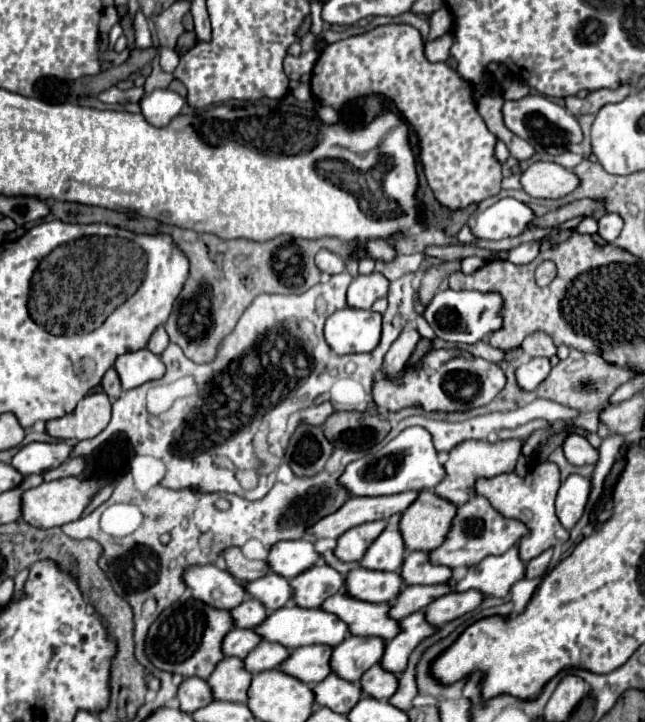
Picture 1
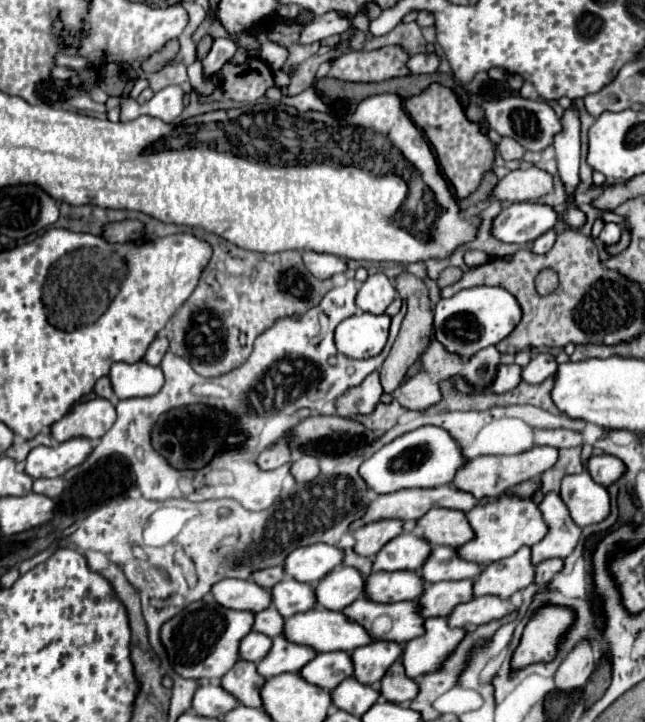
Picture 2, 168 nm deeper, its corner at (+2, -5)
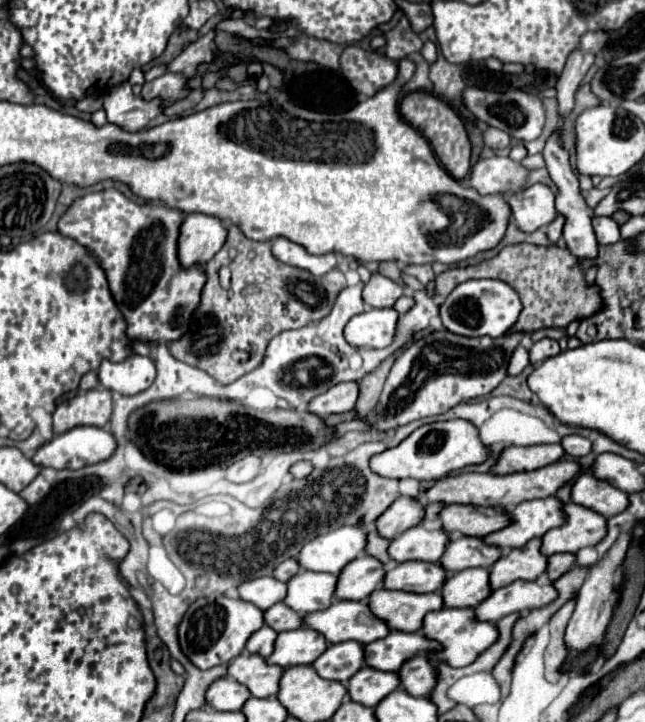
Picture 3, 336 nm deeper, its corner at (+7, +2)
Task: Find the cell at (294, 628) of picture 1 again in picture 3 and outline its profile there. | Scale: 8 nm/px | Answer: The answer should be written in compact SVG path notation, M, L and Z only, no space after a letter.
M333 601L325 611L309 613L305 625L325 633L329 643L359 641L363 645L389 635L389 627L383 619L375 617L367 601Z

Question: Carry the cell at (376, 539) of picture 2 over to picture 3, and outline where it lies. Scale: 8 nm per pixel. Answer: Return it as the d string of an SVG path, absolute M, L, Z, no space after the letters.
M399 497L379 519L377 531L385 539L395 539L407 529L419 525L425 517L425 503L417 497Z

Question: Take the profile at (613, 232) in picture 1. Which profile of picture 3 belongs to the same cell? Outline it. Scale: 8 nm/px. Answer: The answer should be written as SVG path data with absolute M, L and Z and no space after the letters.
M593 217L591 225L593 225L593 231L597 235L599 245L613 245L613 243L621 241L619 225L611 217Z

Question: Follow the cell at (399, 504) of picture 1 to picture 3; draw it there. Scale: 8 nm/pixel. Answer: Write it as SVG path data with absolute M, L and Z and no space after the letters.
M557 461L547 465L545 469L535 469L533 473L511 473L511 475L495 475L495 473L461 473L455 477L439 479L427 493L425 501L443 501L451 503L469 503L469 505L505 505L513 509L515 505L529 499L543 499L555 495L565 483L573 481L581 473L581 465L577 461Z

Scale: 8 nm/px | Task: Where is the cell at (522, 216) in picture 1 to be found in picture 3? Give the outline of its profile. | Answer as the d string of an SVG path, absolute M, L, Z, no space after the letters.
M543 183L525 187L523 191L513 193L507 201L513 209L513 219L525 233L537 231L557 217L555 193Z

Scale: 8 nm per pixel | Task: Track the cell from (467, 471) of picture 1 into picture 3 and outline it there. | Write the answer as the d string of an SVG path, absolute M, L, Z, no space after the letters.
M559 443L553 445L533 445L533 447L509 447L501 453L493 473L507 475L517 471L535 471L539 467L551 465L565 455Z

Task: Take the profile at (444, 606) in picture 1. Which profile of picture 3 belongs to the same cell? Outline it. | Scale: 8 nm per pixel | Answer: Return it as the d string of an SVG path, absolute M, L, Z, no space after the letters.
M515 581L507 587L501 587L489 597L489 601L483 601L479 607L475 607L479 621L499 621L509 613L525 613L531 609L545 607L557 599L557 589L553 583L535 583L535 581Z

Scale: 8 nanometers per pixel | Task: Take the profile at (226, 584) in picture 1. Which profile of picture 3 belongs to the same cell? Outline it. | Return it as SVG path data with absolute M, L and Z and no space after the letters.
M259 577L239 585L239 595L243 601L257 605L261 611L267 611L271 605L279 603L287 595L287 585L275 577Z

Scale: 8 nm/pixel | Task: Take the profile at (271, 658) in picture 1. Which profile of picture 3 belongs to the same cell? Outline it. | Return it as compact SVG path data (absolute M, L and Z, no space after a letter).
M301 627L289 633L279 633L273 655L267 659L273 665L293 667L293 665L311 665L325 649L329 641L311 627Z

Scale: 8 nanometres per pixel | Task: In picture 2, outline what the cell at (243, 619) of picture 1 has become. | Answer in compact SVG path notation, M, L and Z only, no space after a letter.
M270 606L270 608L254 614L254 626L252 626L252 630L254 632L262 632L262 634L274 638L274 636L282 634L282 624L284 624L284 618L276 612L274 606Z

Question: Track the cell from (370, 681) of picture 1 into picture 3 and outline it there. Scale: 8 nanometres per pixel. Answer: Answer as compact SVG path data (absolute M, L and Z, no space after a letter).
M413 657L401 669L401 687L413 697L429 697L437 687L439 673L427 657Z

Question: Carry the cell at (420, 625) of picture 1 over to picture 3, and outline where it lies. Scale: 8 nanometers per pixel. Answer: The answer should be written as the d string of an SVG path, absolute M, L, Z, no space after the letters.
M445 607L441 611L429 613L425 617L425 623L423 623L423 633L427 637L433 637L435 641L441 641L441 645L445 645L445 649L441 653L433 653L433 657L437 657L441 661L449 661L449 665L453 665L453 667L471 665L483 651L487 651L499 639L497 625L477 621L475 611L471 607L467 607L467 609Z

